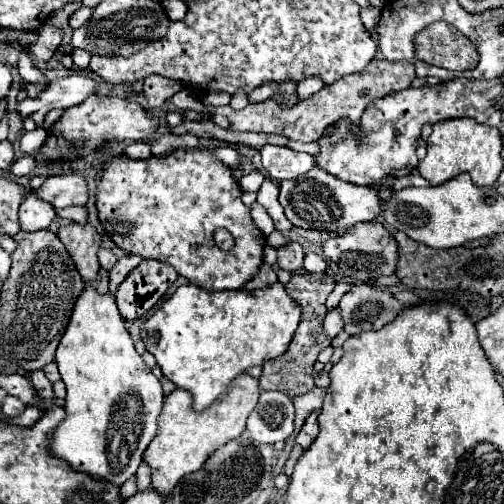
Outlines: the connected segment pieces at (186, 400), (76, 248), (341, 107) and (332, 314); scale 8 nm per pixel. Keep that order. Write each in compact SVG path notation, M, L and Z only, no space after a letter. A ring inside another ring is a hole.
M240 373L228 389L202 413L192 409L192 397L184 389L174 389L170 395L164 397L160 421L158 421L158 431L152 443L144 451L144 463L152 469L152 483L150 487L158 491L160 495L168 495L176 483L194 471L198 471L204 461L222 445L228 441L240 437L240 433L246 427L246 419L256 407L260 395L258 379Z
M62 225L58 229L58 239L68 247L68 253L78 269L78 273L84 277L86 283L92 283L98 279L98 249L100 249L100 235L94 231L92 225Z
M372 59L364 71L340 77L332 85L322 87L316 95L312 95L306 101L298 101L292 109L282 109L282 95L274 101L268 99L258 105L246 105L242 111L234 111L230 105L226 107L210 107L212 109L212 121L224 129L232 131L254 131L254 133L276 133L284 135L294 141L316 141L324 133L326 127L330 127L340 117L350 117L356 121L362 111L376 99L402 91L410 87L414 81L414 65L410 61L388 61L388 59Z
M334 307L334 309L330 309L330 311L326 313L324 329L326 329L326 333L330 335L330 339L334 339L334 337L344 329L344 325L342 325L342 317L340 317L340 309L338 309L338 307Z

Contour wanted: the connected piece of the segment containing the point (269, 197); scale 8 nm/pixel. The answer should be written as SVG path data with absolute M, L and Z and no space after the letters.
M266 179L264 185L262 185L262 189L258 191L258 203L262 203L266 207L268 215L274 221L274 227L278 231L290 231L292 229L292 223L286 219L284 209L282 209L282 205L278 201L278 183Z

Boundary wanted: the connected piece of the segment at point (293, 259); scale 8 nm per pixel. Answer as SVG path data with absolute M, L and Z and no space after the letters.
M292 243L288 247L278 249L278 265L290 273L298 273L304 263L304 251L300 243Z

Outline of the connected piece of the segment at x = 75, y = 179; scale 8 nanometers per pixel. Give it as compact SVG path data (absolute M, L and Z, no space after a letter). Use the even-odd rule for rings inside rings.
M64 175L64 177L48 177L40 189L34 189L42 201L48 201L50 205L58 207L70 207L70 205L84 205L88 201L88 189L86 181L80 175Z

